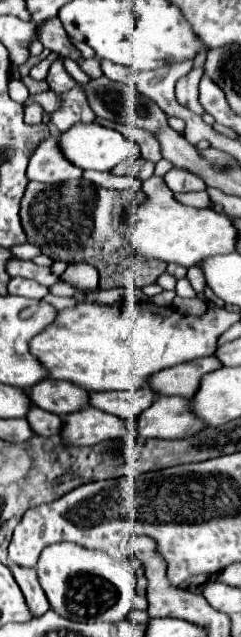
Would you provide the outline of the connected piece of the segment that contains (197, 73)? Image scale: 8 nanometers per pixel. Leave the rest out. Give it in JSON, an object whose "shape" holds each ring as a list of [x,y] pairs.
{"shape":[[[195,67],[185,77],[181,77],[175,85],[177,101],[183,107],[187,107],[187,109],[191,109],[193,113],[199,113],[199,115],[203,113],[203,107],[199,105],[199,99],[197,99],[197,85],[199,85],[201,75],[203,75],[203,67]]]}

